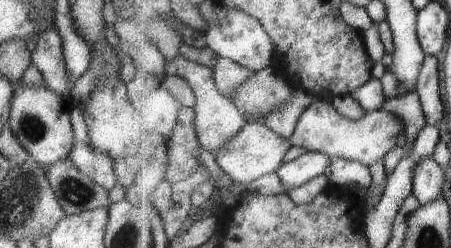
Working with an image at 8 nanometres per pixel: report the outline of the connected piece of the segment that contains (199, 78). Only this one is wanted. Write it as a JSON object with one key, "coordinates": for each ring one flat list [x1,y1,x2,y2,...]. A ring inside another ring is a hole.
{"coordinates":[[176,57,176,59,167,63,167,75,180,76,189,83,194,89,197,97,197,129,201,138,202,146,209,150,214,156,221,159,221,154,225,148,236,138,239,132,242,132,250,123,245,114,235,105,232,99,225,97,220,93,215,79,214,69,188,61,186,57]]}

